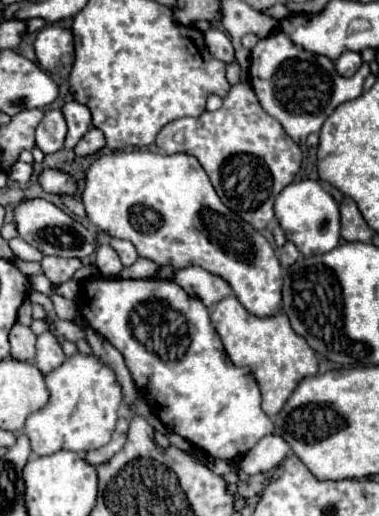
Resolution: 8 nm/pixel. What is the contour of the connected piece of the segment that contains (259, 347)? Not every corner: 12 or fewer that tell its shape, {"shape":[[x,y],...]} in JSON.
{"shape":[[228,295],[210,317],[230,361],[250,367],[274,417],[316,353],[282,311]]}

